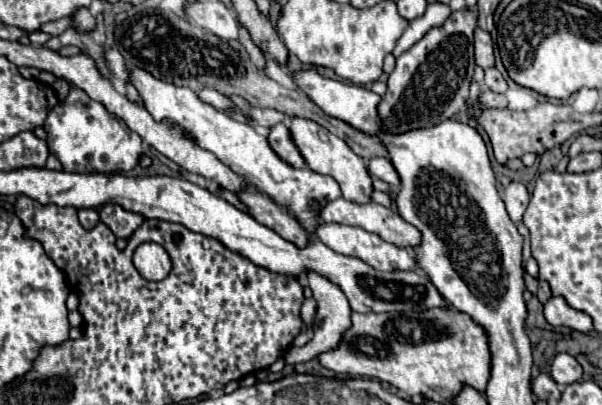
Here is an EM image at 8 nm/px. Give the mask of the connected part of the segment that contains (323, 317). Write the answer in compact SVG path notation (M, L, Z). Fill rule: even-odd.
M309 273L307 283L313 291L313 299L317 301L317 313L315 313L313 327L311 327L313 329L313 339L303 347L291 347L291 349L285 351L285 363L291 363L291 365L311 361L311 359L319 357L321 353L337 349L337 345L341 343L345 331L351 327L351 307L349 307L347 297L343 295L343 291L325 277L319 277L317 273Z

